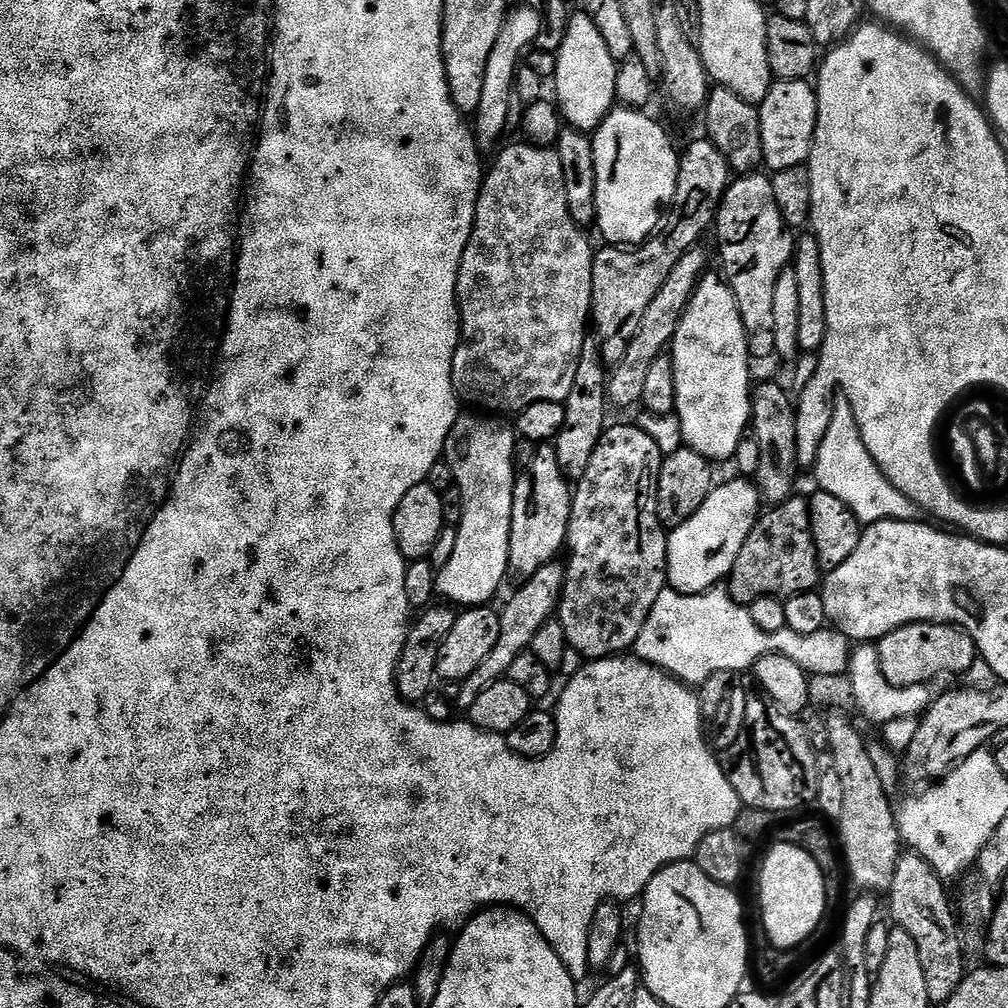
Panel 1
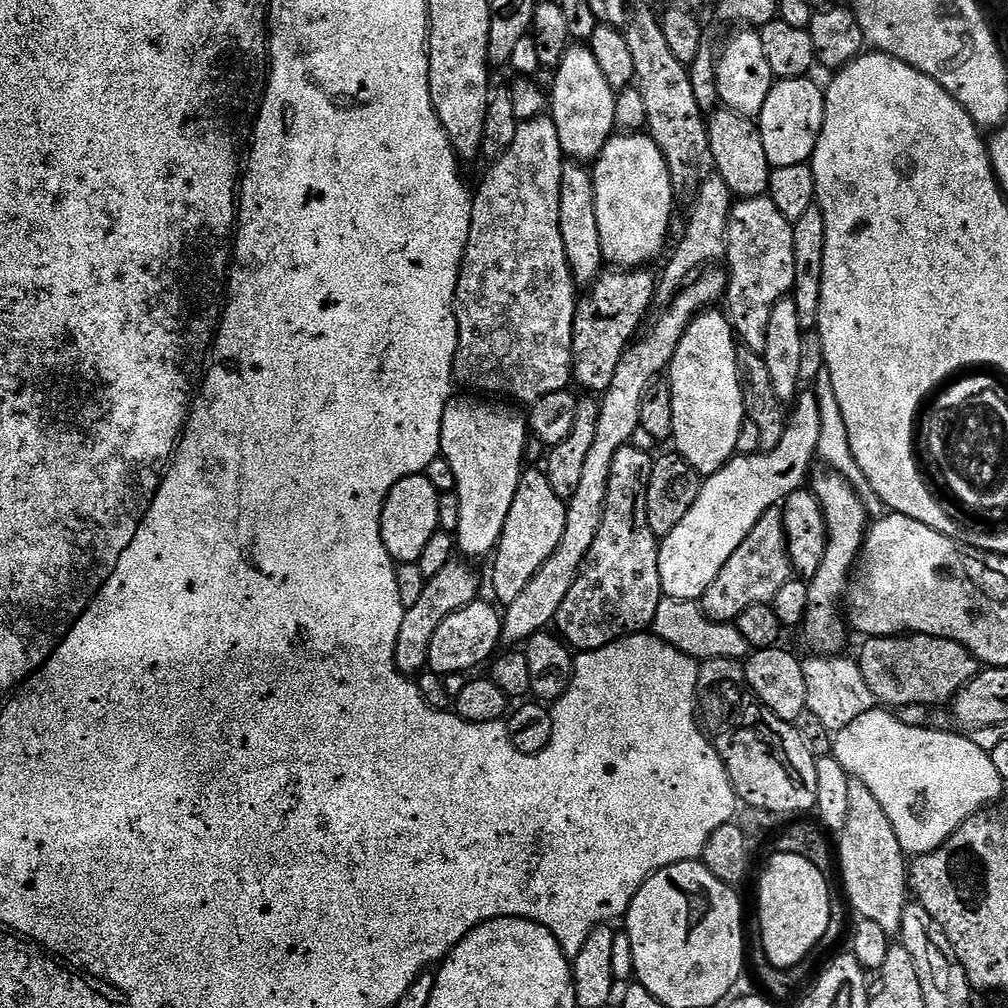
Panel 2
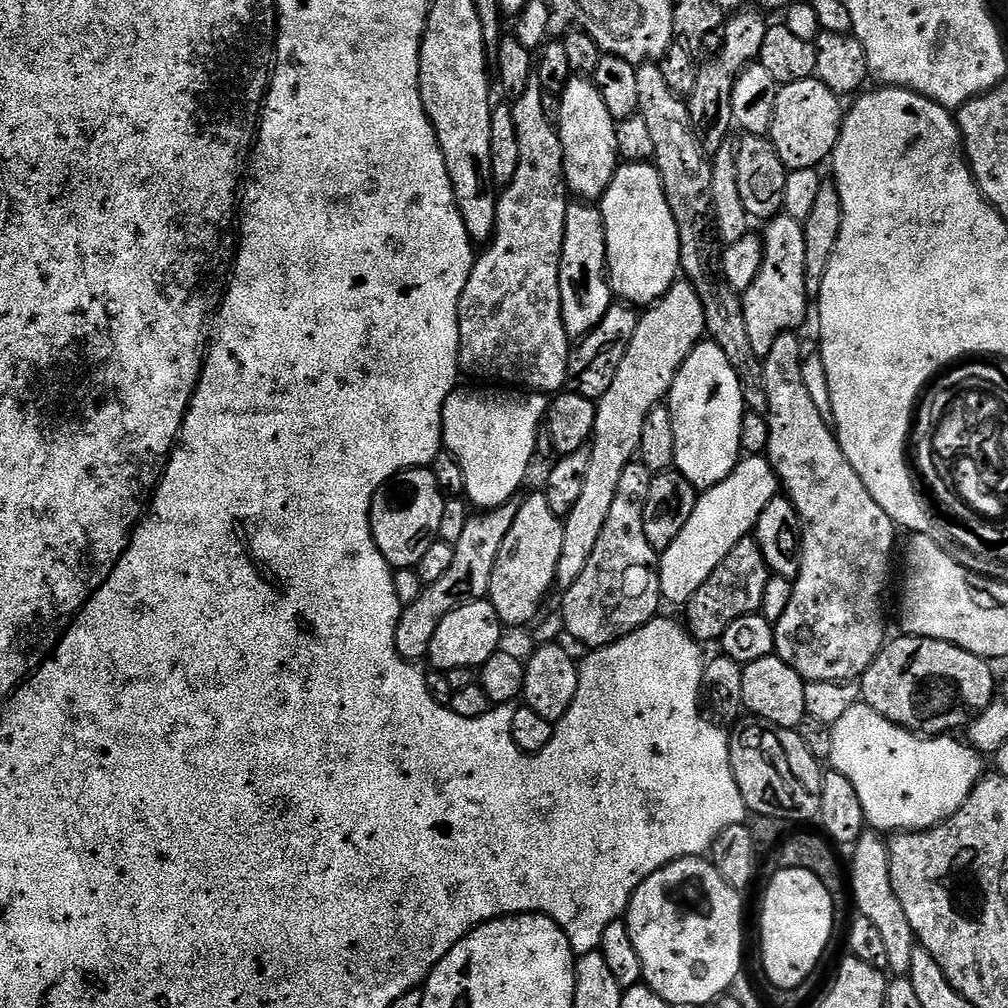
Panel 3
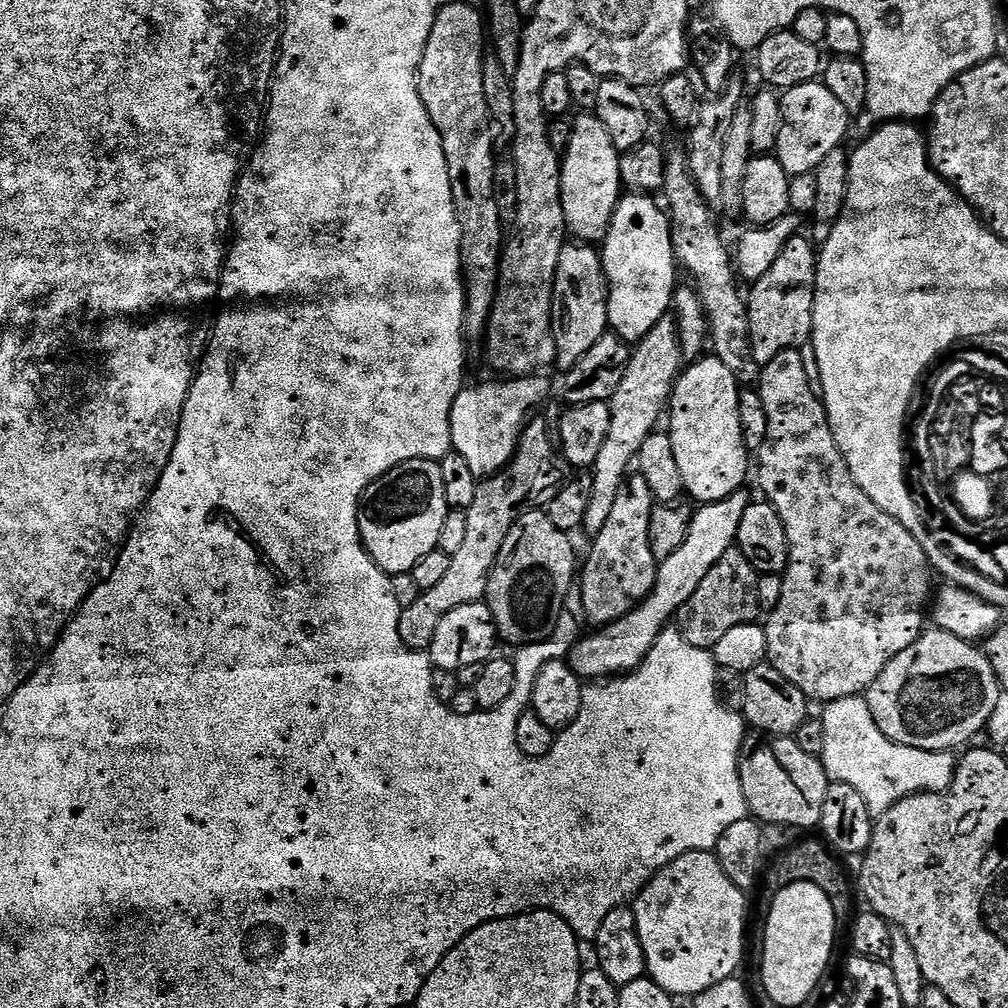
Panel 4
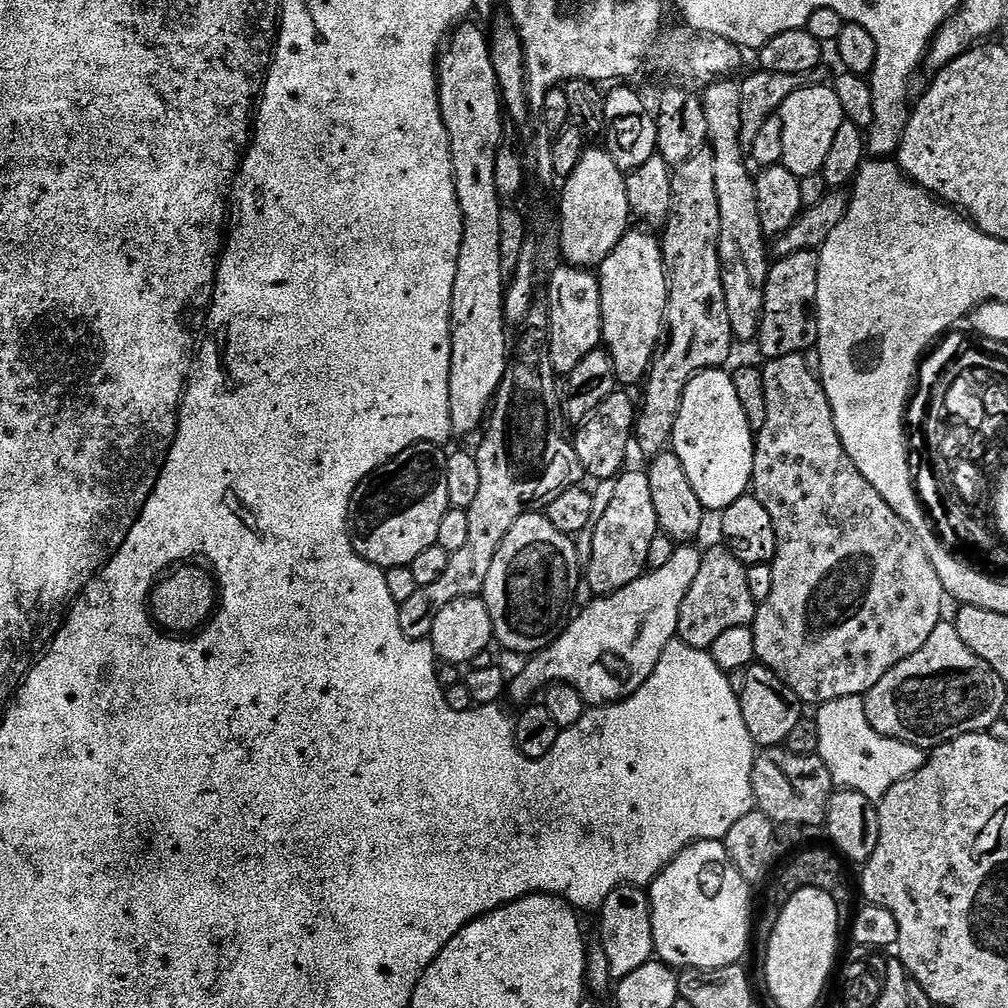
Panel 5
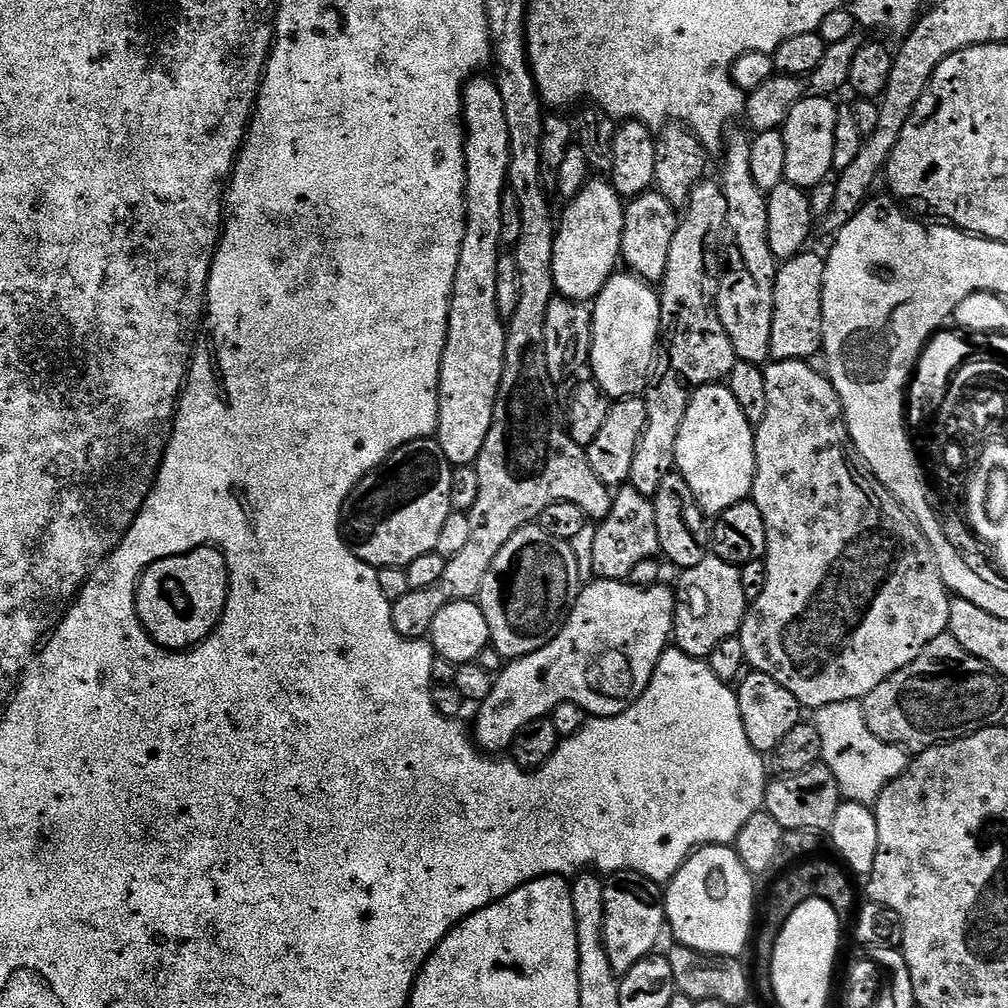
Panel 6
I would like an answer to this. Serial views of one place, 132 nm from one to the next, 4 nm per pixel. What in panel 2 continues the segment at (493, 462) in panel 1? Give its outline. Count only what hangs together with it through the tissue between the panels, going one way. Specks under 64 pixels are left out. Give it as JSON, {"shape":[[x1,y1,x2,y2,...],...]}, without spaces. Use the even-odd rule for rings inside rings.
{"shape":[[459,398,453,399,449,403,448,407,444,409,444,417,440,419,440,451,442,456,448,460,452,471,454,472,454,478,456,479,455,494,460,500,460,517,458,518,458,526,455,530,456,543,459,551,464,552,488,552,491,553,493,549,499,545,500,535,502,530,506,526,506,514,510,514,510,506,514,502,514,494,518,490,518,482,522,475,522,469,524,464,524,443,530,440,530,429,526,423,523,415,519,416,516,412,511,412,508,408,499,408,499,403,496,402,484,402,488,404,479,404,479,399,468,398,472,400,459,400]]}

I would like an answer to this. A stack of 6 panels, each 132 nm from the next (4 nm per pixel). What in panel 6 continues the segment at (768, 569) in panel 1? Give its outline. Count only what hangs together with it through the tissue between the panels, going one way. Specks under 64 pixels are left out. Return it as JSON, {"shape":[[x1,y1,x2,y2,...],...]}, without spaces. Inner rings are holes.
{"shape":[[706,555,698,566,690,566,679,573,680,581,674,584,676,613,672,619,675,647,687,656,706,658,726,638,740,635,740,627,748,613,749,602,742,590,742,574,737,565,722,562,722,558]]}

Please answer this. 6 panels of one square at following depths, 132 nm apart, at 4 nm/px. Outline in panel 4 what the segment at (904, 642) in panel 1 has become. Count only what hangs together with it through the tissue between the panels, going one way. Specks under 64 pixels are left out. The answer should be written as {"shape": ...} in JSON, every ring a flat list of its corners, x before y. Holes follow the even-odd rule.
{"shape":[[928,626,914,646,906,646,874,678,866,699,878,730,888,740,927,752,946,752,963,749,972,742,967,740,987,729,1001,691,994,666,973,641]]}

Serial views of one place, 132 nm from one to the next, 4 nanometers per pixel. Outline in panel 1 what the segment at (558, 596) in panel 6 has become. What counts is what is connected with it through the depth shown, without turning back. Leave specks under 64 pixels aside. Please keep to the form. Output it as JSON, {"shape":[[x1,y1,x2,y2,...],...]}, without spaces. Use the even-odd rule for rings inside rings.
{"shape":[[540,446,535,452,536,457,528,464,528,473,517,475,514,489,508,576,516,582,527,582,542,566,553,563,568,538,573,489,558,466,555,447]]}

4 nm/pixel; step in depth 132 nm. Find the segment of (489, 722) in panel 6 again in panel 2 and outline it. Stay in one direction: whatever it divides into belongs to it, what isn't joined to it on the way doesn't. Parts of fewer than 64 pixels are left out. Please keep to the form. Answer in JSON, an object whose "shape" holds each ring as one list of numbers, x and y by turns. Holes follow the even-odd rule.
{"shape":[[801,391,785,421,782,441,774,451,748,456,733,456,722,470,700,485,698,502,690,514,659,541,658,574,660,591,670,600,699,601,704,591,718,578,718,570,730,562,730,554,742,546,766,509,779,505,790,493,803,487,817,459,817,446,824,425,815,391]]}

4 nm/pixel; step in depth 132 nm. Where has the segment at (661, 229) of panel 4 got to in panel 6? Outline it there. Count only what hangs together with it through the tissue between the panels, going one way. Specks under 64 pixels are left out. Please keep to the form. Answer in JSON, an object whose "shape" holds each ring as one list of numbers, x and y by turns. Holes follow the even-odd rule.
{"shape":[[613,274,597,294,592,309,590,376,609,400,640,396,654,371,660,338,660,293,647,280]]}

